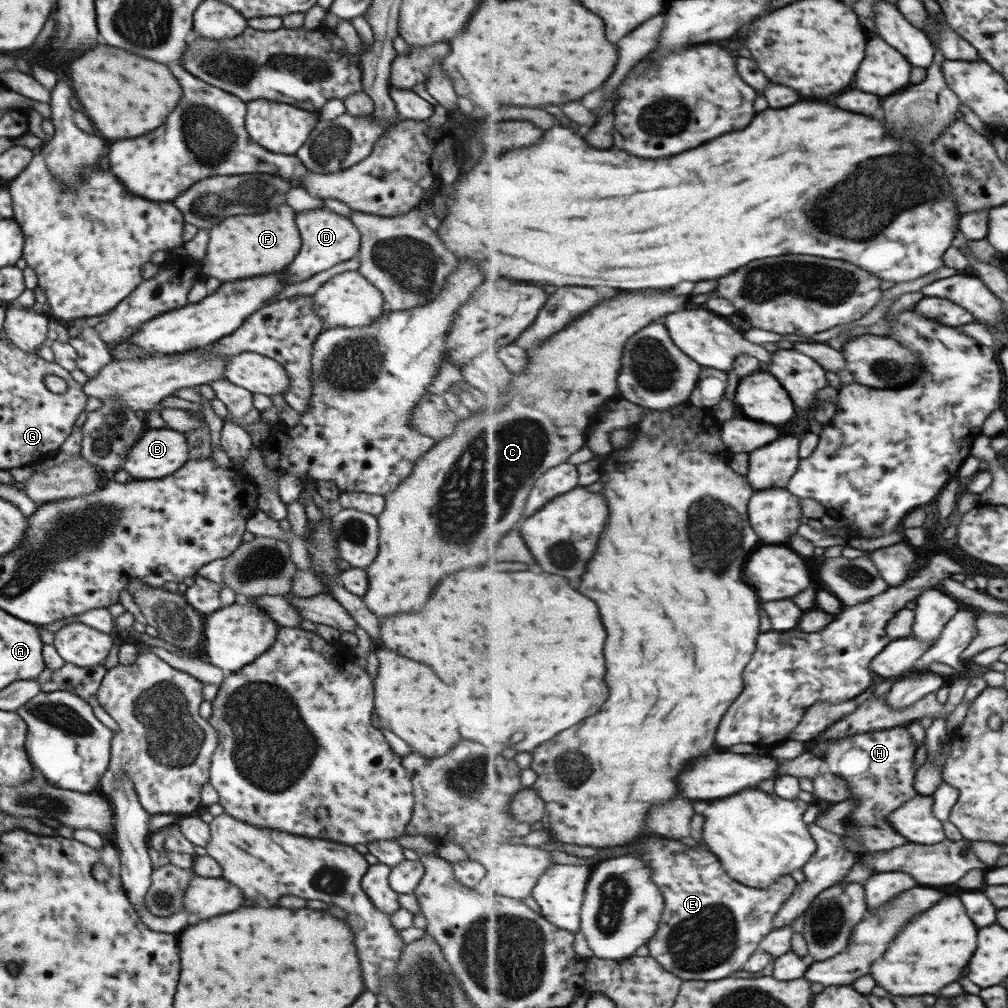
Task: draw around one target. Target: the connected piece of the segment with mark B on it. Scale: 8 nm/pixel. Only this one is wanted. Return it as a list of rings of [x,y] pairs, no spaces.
[[[167,427],[147,428],[129,450],[121,469],[127,472],[129,479],[151,480],[166,477],[174,473],[187,459],[188,446],[183,433]]]

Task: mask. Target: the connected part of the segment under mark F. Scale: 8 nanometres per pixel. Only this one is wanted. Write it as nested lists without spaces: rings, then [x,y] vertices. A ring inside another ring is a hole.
[[[277,206],[255,216],[229,216],[207,232],[205,256],[199,259],[198,267],[205,278],[211,277],[221,282],[279,272],[295,258],[301,244],[289,206]]]

